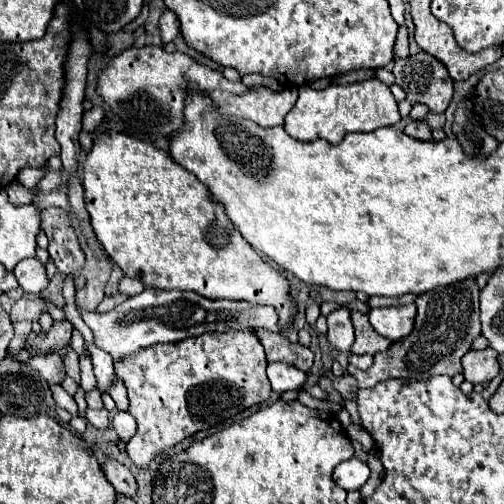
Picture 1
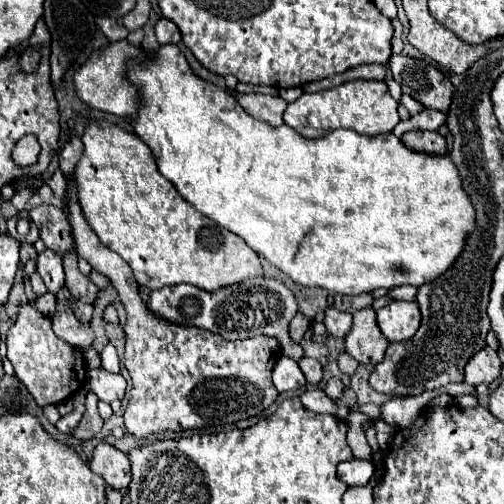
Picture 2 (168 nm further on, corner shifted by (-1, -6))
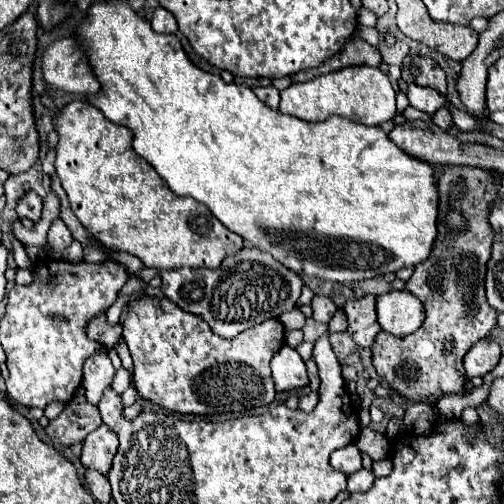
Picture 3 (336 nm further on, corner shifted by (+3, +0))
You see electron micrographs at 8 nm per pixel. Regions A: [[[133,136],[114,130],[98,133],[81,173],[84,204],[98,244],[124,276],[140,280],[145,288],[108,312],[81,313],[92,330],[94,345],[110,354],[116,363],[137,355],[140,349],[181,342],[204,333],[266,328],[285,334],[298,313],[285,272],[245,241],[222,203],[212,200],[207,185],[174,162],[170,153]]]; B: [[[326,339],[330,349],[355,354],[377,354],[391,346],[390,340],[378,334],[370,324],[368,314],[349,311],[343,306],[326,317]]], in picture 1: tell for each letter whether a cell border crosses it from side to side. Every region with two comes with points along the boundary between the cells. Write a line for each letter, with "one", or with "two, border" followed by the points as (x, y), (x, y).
A: two, border (145, 289), (183, 289), (211, 299), (235, 299), (269, 305), (277, 316), (279, 331)
B: two, border (351, 312), (350, 317), (354, 331), (351, 351)

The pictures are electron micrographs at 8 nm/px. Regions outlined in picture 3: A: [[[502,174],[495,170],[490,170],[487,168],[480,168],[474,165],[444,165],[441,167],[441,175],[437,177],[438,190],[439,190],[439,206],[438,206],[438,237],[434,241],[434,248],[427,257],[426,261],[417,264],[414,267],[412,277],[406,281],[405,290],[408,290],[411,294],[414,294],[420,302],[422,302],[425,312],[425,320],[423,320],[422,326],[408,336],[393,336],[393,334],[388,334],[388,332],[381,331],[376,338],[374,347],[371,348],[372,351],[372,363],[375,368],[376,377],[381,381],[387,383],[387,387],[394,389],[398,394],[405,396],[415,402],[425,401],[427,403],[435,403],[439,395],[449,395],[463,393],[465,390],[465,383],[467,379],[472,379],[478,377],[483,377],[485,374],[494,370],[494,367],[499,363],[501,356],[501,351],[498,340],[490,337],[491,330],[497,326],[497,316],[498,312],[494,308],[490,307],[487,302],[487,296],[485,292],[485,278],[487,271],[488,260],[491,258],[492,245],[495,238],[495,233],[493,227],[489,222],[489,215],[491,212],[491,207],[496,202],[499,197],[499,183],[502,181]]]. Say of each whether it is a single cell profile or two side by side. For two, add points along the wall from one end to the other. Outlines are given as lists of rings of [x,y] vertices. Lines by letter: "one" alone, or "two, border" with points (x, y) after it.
A: two, border (489, 336), (483, 337), (476, 342), (463, 356), (462, 364), (466, 379)

